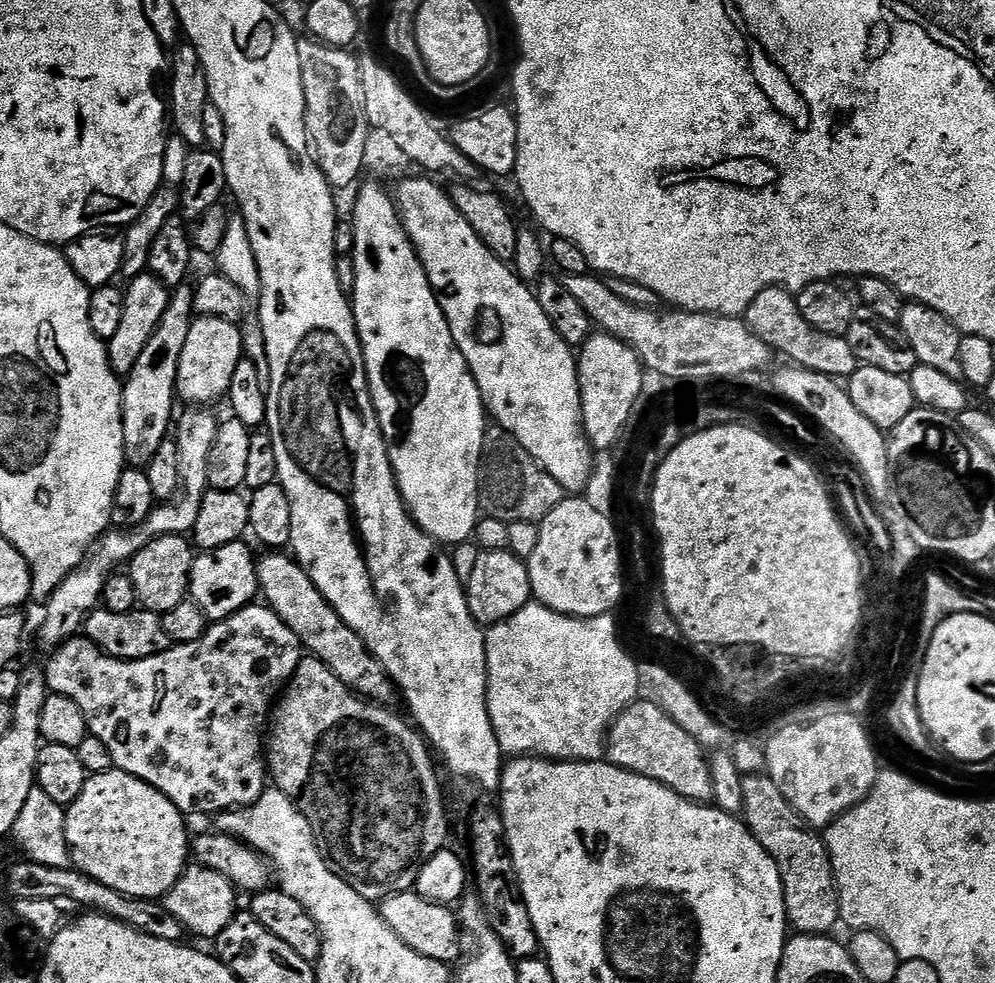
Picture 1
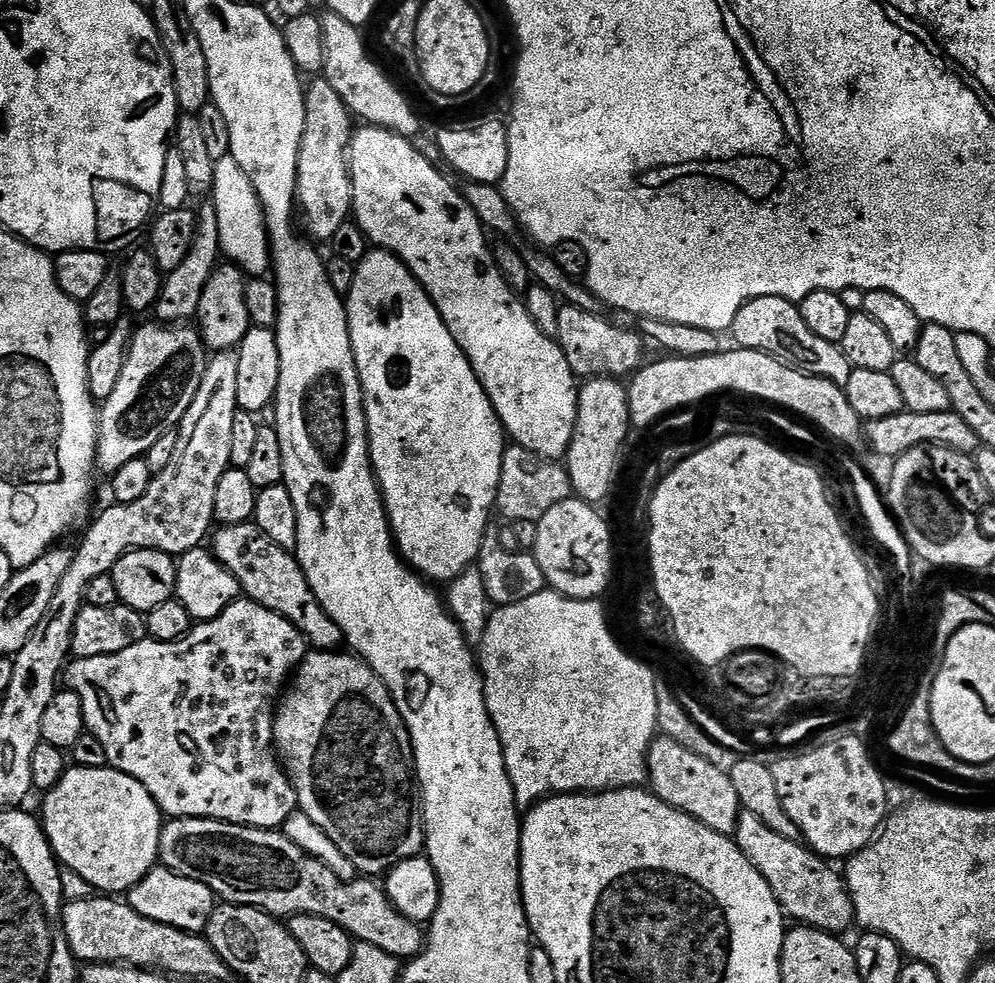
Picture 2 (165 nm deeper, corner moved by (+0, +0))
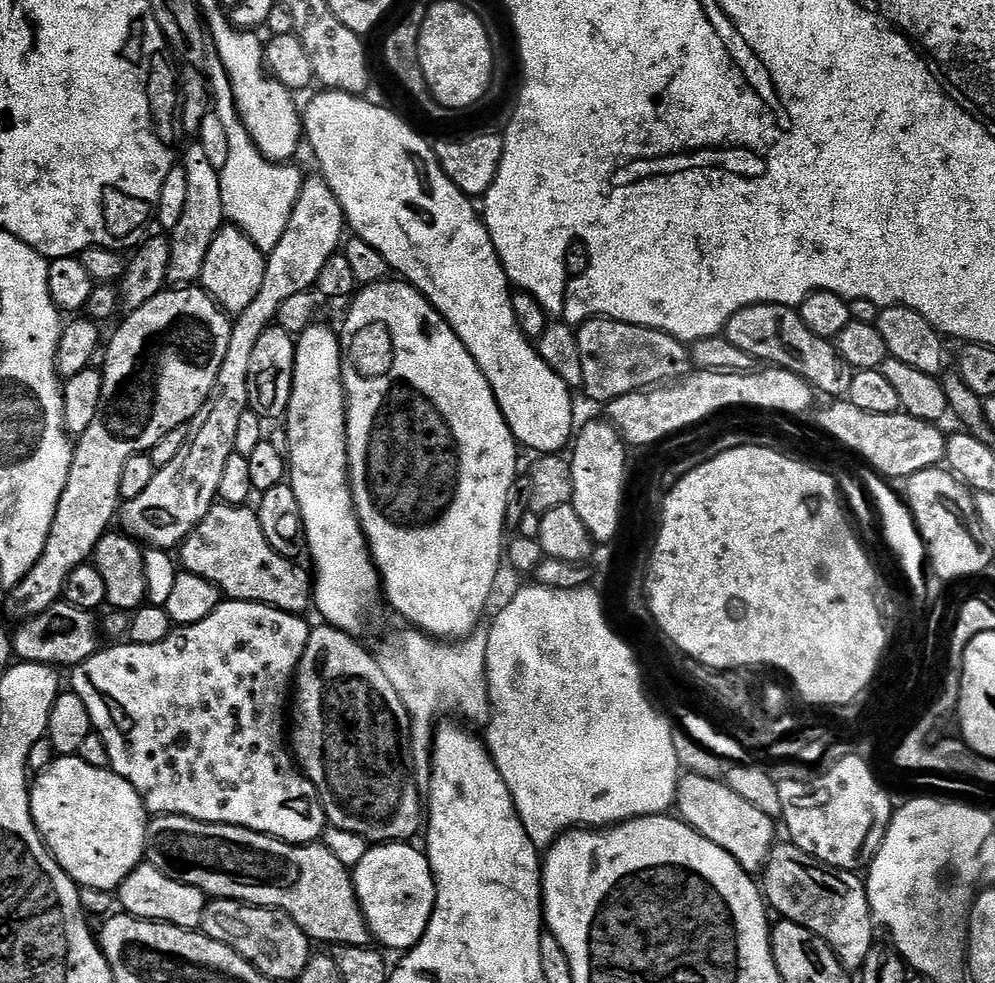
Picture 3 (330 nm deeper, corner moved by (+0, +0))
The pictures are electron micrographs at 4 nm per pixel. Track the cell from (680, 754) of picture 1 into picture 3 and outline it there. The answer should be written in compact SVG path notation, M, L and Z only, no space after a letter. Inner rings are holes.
M684 772L676 786L674 808L679 819L698 830L702 838L710 838L714 846L722 846L722 850L726 850L726 854L730 854L730 858L742 866L742 870L750 874L763 873L772 845L778 840L777 821L762 814L762 810L755 806L750 806L750 802L746 802L739 794L734 794L734 790L730 790L730 786L723 780L702 778L702 774Z

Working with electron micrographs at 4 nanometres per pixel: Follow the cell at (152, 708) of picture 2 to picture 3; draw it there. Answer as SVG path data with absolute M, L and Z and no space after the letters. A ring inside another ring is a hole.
M225 599L202 622L177 627L162 642L154 646L138 646L127 642L116 642L113 648L105 647L90 659L71 669L71 691L86 702L95 735L102 738L110 754L110 767L122 777L142 798L145 809L156 816L185 816L191 820L201 820L207 824L233 824L239 828L249 828L288 844L314 844L326 831L324 807L315 786L304 777L291 751L286 747L286 713L290 708L290 693L294 688L296 667L300 665L310 624L303 615L283 612L271 608L269 604L255 604L249 600Z

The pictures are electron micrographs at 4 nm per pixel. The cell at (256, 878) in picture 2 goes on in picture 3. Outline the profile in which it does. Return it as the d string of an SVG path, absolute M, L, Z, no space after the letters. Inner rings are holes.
M156 816L148 821L144 854L147 863L162 870L162 874L202 889L205 897L241 900L243 904L252 904L255 908L277 908L279 912L285 912L317 945L345 944L367 948L373 943L372 933L356 898L353 873L338 862L336 855L323 843L288 844L285 840L276 840L273 836L233 824L207 824L185 816Z

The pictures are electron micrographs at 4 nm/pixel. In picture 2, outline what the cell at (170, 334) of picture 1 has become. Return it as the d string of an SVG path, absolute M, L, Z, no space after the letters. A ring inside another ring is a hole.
M210 202L198 208L196 221L198 230L194 234L194 246L190 248L190 254L186 254L182 266L178 270L167 273L162 286L162 294L158 298L154 309L154 316L157 321L169 326L180 326L197 315L202 302L202 290L206 290L206 282L210 282L213 272L216 271L222 260L220 250L220 239L218 238L218 214L216 207Z

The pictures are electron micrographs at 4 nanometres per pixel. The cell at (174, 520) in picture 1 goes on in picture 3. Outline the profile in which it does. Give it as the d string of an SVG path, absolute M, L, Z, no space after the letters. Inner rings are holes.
M309 175L300 187L298 202L294 202L290 222L286 222L286 230L282 230L278 246L267 253L262 290L258 290L254 302L250 302L250 306L246 306L246 310L239 312L232 320L230 346L226 350L226 358L222 358L222 370L218 370L218 378L214 378L214 386L206 402L196 417L188 421L188 433L182 450L178 450L178 455L166 466L156 469L154 482L150 482L150 486L146 486L138 498L127 501L121 507L118 520L124 523L122 528L127 535L154 548L175 549L217 503L222 486L222 470L226 470L226 461L236 451L234 437L238 422L242 414L249 411L248 379L254 346L258 346L258 338L262 338L265 330L273 327L278 310L286 298L315 289L318 273L331 256L337 255L345 236L344 211L334 190L330 190L323 176Z

